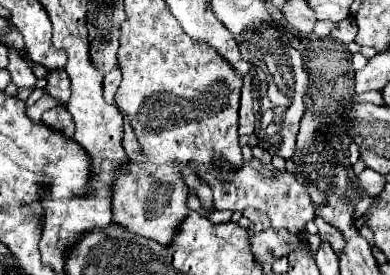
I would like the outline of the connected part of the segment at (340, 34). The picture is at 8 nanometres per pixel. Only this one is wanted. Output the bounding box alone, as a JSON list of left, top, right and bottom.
[331,18,357,44]

